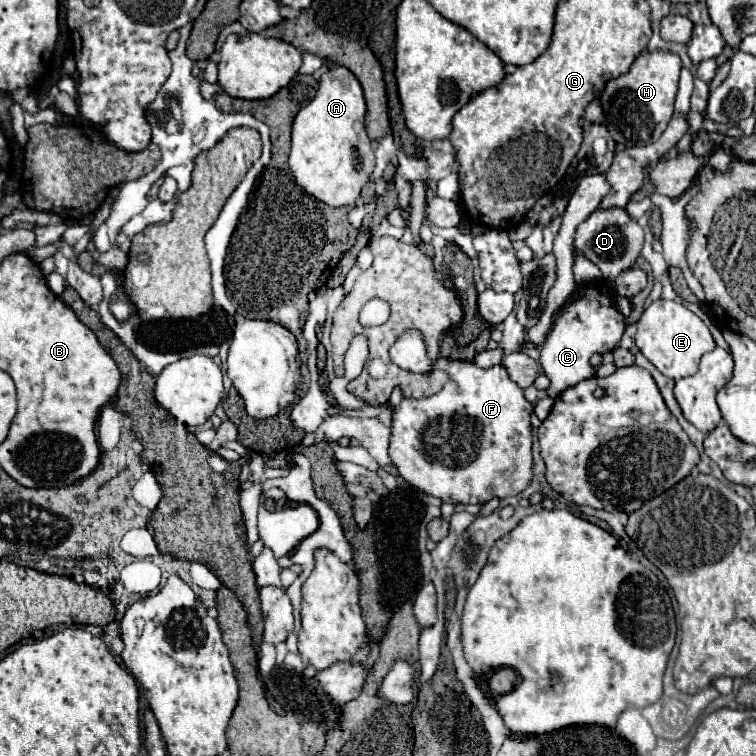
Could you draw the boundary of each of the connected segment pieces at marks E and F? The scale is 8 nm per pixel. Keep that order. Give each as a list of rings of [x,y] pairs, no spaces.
[[[655,300],[645,308],[637,322],[635,342],[643,356],[653,362],[659,372],[675,380],[695,374],[699,370],[701,356],[715,350],[715,340],[705,322],[673,300]]]
[[[405,332],[393,346],[391,346],[391,360],[407,368],[411,372],[431,372],[443,370],[449,374],[445,386],[431,398],[403,398],[399,408],[393,412],[393,434],[389,456],[397,466],[399,474],[417,490],[431,494],[443,502],[451,504],[483,504],[491,498],[505,498],[515,496],[527,488],[533,478],[531,466],[531,422],[529,416],[533,412],[533,404],[525,400],[523,390],[507,376],[503,366],[493,368],[479,368],[477,364],[459,362],[459,360],[429,360],[425,354],[425,344],[419,332]]]

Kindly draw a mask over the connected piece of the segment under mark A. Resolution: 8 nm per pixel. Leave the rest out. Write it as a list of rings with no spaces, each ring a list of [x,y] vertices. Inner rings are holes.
[[[331,66],[319,80],[315,98],[293,118],[289,166],[297,184],[329,206],[353,206],[373,174],[375,156],[365,132],[365,98],[359,80],[345,66]]]

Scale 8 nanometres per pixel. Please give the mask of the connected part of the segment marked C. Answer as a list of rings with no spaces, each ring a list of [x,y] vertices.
[[[603,280],[589,282],[589,284],[583,284],[577,290],[575,298],[569,304],[565,304],[563,310],[557,314],[553,330],[549,332],[545,344],[541,346],[541,366],[551,380],[551,386],[547,390],[547,394],[551,398],[557,398],[563,390],[575,386],[577,382],[595,376],[595,370],[589,364],[589,358],[595,352],[617,348],[617,344],[625,332],[627,316],[623,316],[615,308],[613,296],[615,294],[607,282],[603,282]]]

